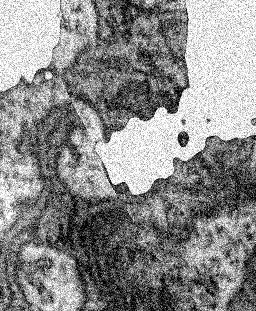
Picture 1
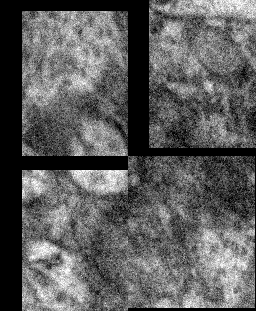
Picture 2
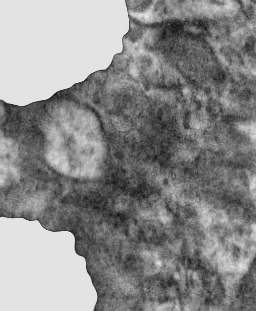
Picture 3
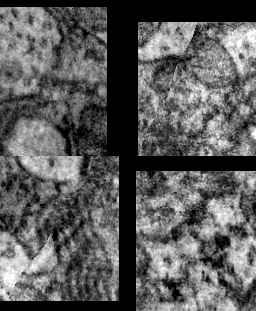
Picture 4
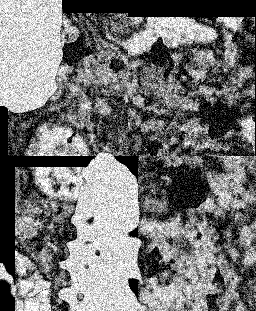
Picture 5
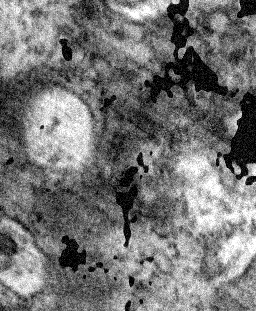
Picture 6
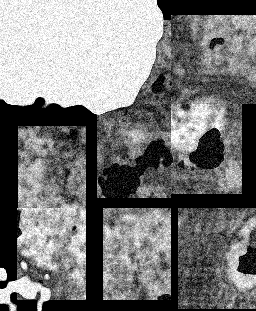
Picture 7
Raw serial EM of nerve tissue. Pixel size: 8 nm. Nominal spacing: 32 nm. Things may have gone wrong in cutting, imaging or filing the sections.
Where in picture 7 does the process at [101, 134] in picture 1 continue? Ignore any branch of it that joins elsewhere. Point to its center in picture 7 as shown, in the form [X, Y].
[190, 114]

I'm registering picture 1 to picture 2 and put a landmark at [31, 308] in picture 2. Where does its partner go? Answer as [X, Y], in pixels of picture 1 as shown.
[18, 309]

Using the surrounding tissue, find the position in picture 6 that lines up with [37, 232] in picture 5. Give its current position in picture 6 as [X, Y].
[36, 203]

